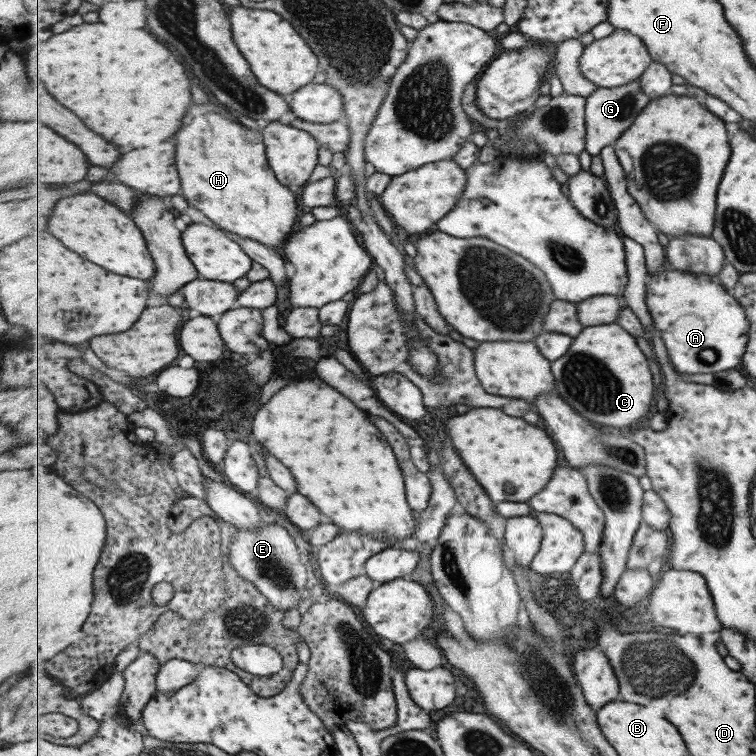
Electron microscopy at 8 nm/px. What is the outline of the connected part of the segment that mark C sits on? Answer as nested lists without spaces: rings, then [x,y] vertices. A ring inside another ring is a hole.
[[[619,323],[586,327],[573,339],[569,352],[554,362],[557,394],[588,421],[629,426],[643,420],[655,400],[655,380],[635,335]]]

